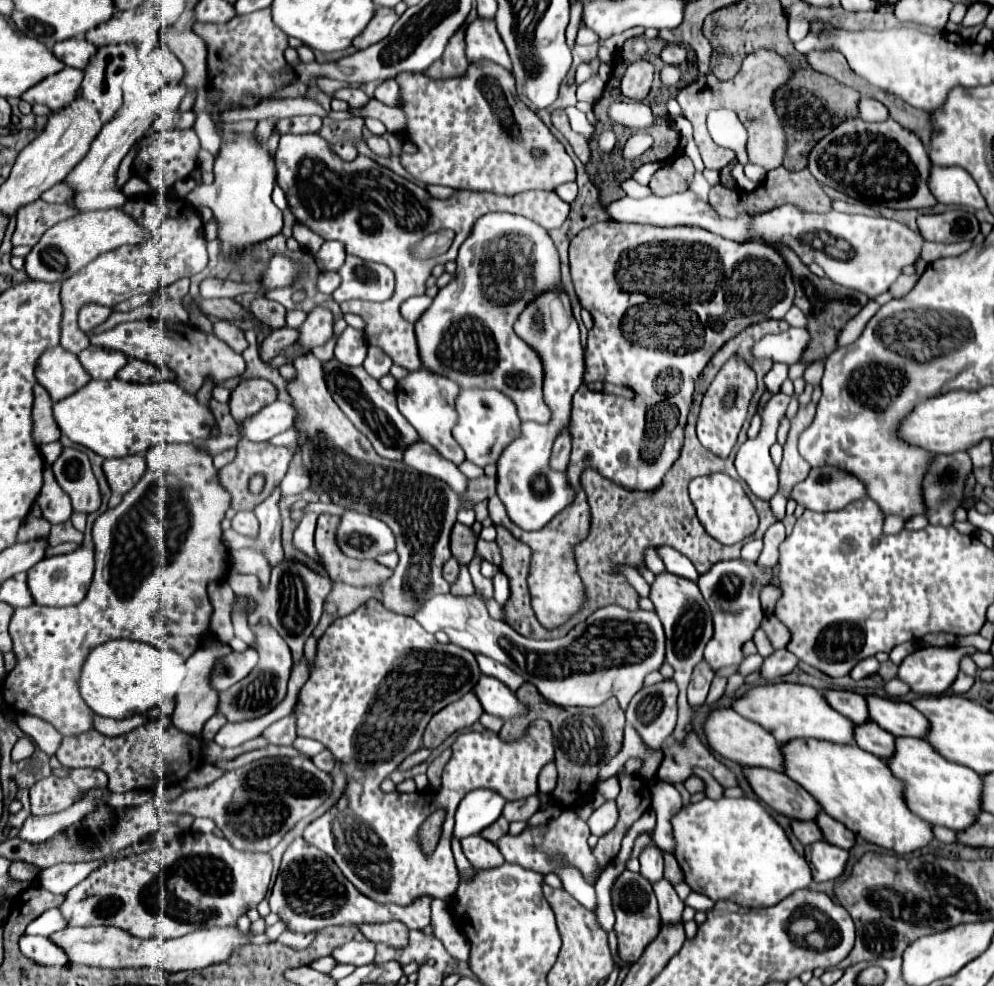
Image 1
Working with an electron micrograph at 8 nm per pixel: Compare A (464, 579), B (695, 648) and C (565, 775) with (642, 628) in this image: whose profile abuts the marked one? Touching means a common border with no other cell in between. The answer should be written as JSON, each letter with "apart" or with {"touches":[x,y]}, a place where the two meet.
{"A":{"touches":[462,594]},"B":{"touches":[663,632]},"C":{"touches":[546,698]}}

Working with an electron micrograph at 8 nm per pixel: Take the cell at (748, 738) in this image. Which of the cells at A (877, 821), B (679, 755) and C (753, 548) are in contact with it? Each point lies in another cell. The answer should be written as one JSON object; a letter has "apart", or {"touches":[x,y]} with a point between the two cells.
{"A":{"touches":[785,758]},"B":{"touches":[709,747]},"C":"apart"}

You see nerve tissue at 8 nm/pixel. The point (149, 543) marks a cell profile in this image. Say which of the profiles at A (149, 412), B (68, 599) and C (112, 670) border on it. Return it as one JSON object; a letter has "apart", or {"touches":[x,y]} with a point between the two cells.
{"A":{"touches":[170,443]},"B":{"touches":[82,598]},"C":{"touches":[128,639]}}

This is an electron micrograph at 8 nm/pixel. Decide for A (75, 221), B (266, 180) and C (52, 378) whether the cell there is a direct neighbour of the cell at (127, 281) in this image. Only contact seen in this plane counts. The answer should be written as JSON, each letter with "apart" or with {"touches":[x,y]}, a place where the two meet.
{"A":{"touches":[115,247]},"B":{"touches":[191,205]},"C":{"touches":[68,351]}}

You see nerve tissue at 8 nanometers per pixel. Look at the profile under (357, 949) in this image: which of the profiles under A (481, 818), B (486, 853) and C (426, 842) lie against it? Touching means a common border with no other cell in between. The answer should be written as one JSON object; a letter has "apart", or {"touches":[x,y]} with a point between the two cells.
{"A":"apart","B":"apart","C":"apart"}

